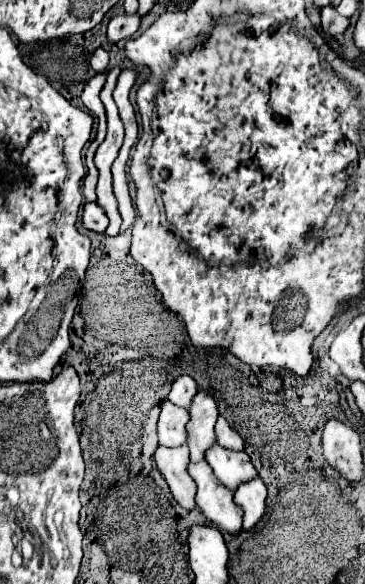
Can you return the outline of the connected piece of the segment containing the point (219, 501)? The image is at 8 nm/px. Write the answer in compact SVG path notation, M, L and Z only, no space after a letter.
M206 461L190 463L188 471L198 485L196 503L204 517L220 531L238 535L242 531L242 507L234 503L234 493L214 477Z

